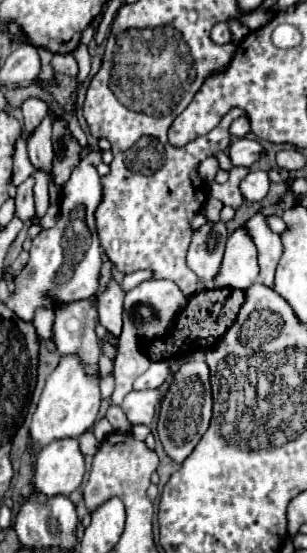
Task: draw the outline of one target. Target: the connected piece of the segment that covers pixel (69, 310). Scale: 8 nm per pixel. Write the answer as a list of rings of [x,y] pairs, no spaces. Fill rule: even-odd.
[[[92,298],[58,306],[54,322],[54,340],[60,356],[76,354],[82,362],[84,374],[100,378],[100,348],[96,344],[94,332],[96,314],[98,312]]]

